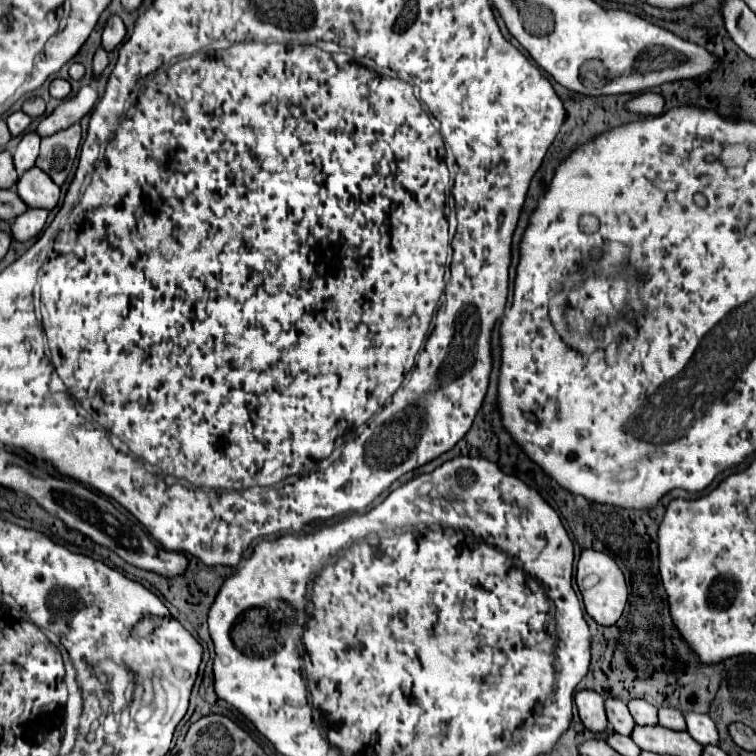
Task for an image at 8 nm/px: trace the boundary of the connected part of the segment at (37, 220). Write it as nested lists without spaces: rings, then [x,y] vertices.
[[[27,208],[25,214],[17,216],[17,218],[11,222],[11,234],[13,234],[13,238],[19,240],[19,242],[25,242],[25,240],[29,240],[29,238],[35,238],[35,236],[45,228],[47,216],[49,216],[47,210]]]

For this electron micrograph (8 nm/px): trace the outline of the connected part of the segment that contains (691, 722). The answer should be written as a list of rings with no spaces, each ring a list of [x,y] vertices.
[[[685,712],[683,714],[687,732],[699,742],[699,744],[717,744],[719,734],[713,724],[713,720],[707,714],[697,714],[697,712]]]

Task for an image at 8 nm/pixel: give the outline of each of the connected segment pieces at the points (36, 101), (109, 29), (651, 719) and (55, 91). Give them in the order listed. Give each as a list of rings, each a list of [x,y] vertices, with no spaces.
[[[39,96],[27,98],[27,100],[23,102],[23,112],[29,114],[31,118],[39,118],[39,116],[45,112],[45,102],[43,102],[43,98],[39,98]]]
[[[111,14],[111,18],[107,20],[105,32],[103,32],[103,48],[107,52],[111,52],[117,44],[121,44],[121,40],[125,38],[125,24],[117,14]]]
[[[631,698],[627,702],[627,708],[637,724],[657,724],[657,708],[643,698]]]
[[[55,78],[55,80],[51,82],[51,86],[49,86],[49,92],[51,92],[53,98],[63,100],[63,98],[71,92],[71,86],[69,86],[69,82],[63,80],[63,78]]]

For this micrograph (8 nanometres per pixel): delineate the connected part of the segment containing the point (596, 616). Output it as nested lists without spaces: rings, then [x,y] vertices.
[[[583,550],[579,564],[577,564],[577,586],[583,594],[583,604],[587,614],[601,626],[613,626],[625,606],[627,606],[627,598],[629,598],[629,590],[623,578],[621,568],[617,566],[617,562],[605,554],[605,552],[597,552],[597,550]]]

